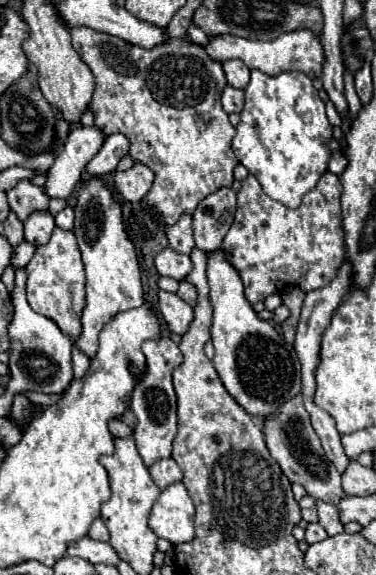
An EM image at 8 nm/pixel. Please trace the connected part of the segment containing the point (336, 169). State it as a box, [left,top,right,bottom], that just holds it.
[327,151,345,175]

